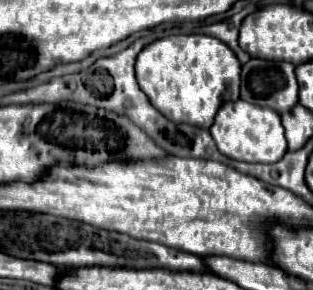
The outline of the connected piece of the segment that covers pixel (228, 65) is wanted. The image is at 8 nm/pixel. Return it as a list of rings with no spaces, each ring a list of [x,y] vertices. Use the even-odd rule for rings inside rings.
[[[170,35],[170,37],[162,37],[162,39],[156,39],[152,41],[150,45],[146,45],[140,55],[136,57],[136,79],[138,79],[138,85],[140,89],[146,93],[146,97],[150,99],[150,103],[170,121],[174,123],[190,123],[190,121],[206,121],[206,125],[196,125],[196,127],[210,127],[212,121],[214,121],[214,115],[218,111],[218,107],[226,101],[236,101],[238,99],[238,91],[240,91],[240,63],[238,63],[238,57],[230,51],[230,47],[226,47],[226,43],[210,37],[210,35]]]

